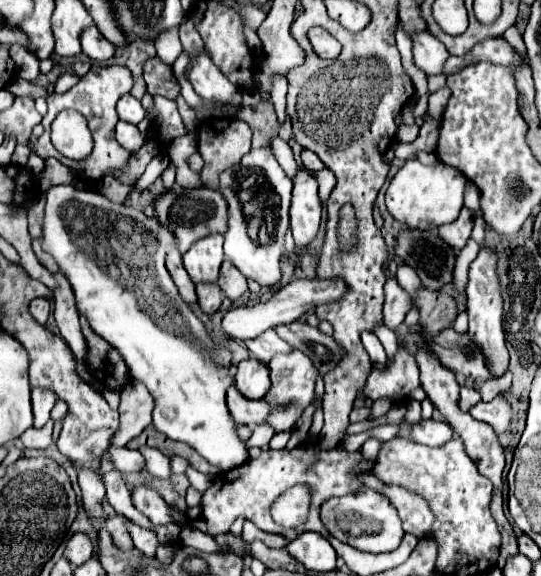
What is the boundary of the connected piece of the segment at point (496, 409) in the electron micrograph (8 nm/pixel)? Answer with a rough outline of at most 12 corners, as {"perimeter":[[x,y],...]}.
{"perimeter":[[501,395],[479,401],[469,413],[497,435],[513,421],[513,407]]}

